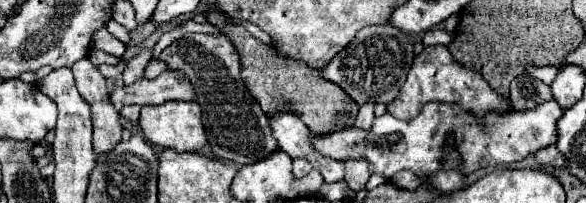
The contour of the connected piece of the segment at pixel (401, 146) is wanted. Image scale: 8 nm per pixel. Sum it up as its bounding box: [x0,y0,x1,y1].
[310,99,564,179]

